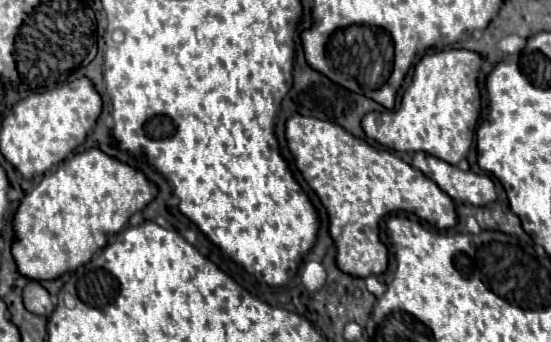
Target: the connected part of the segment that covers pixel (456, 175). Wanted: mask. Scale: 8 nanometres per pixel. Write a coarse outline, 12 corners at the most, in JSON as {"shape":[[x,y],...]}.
{"shape":[[424,151],[412,165],[456,201],[496,199],[488,175],[462,171]]}

